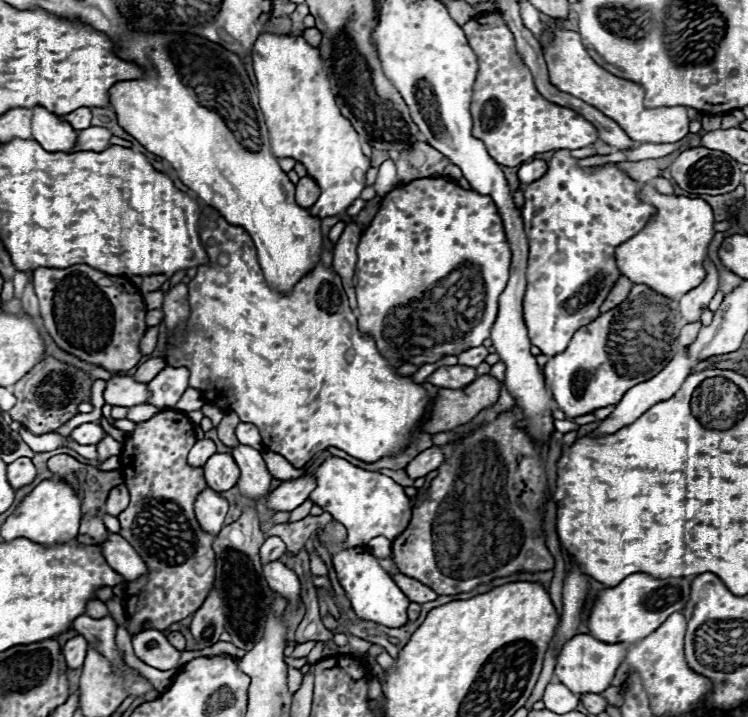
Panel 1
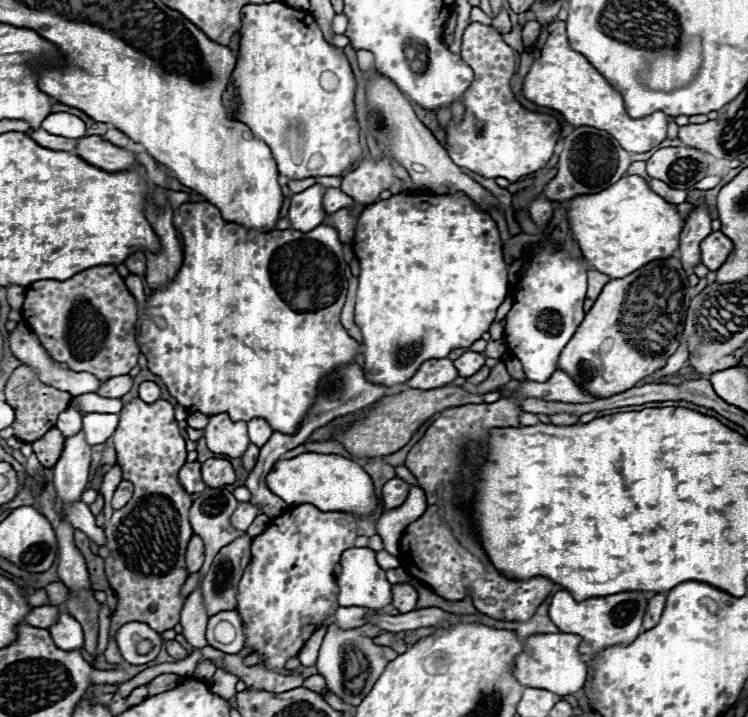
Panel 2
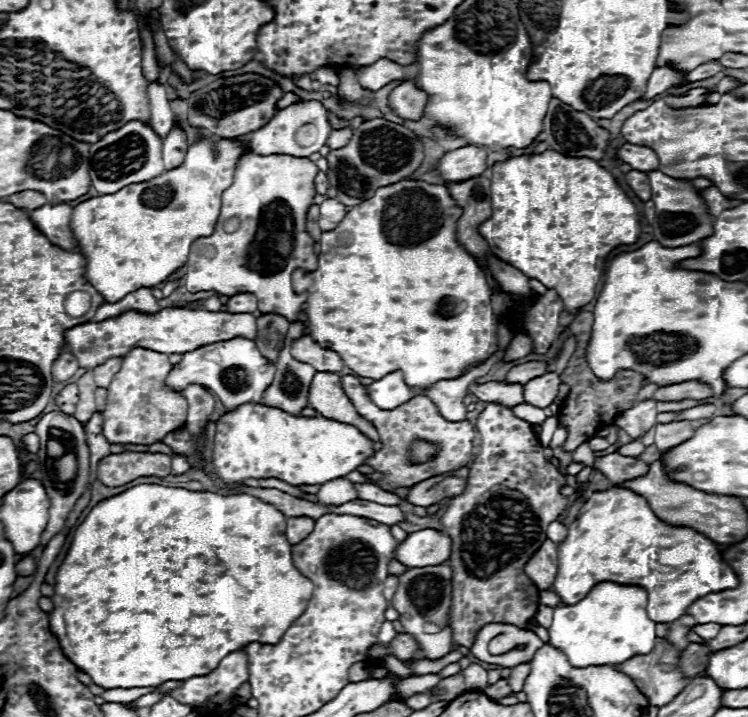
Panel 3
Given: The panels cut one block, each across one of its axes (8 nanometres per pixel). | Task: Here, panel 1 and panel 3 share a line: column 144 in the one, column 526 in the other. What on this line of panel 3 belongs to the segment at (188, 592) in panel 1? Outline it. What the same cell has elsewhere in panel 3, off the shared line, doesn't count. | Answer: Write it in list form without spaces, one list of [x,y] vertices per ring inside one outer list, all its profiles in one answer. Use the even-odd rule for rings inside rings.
[[[490,402],[490,404],[484,408],[484,412],[478,416],[476,430],[480,432],[482,444],[480,444],[478,456],[476,456],[474,462],[472,462],[472,468],[470,468],[472,472],[468,474],[468,484],[466,484],[466,488],[464,488],[464,492],[462,492],[460,496],[456,496],[456,498],[450,500],[450,504],[448,504],[448,508],[446,508],[444,516],[442,516],[444,532],[452,538],[452,554],[450,554],[448,562],[446,562],[446,564],[452,568],[452,608],[450,608],[450,620],[452,620],[452,624],[450,624],[450,628],[452,628],[452,632],[454,632],[454,644],[466,646],[466,648],[470,648],[470,646],[474,644],[476,634],[478,634],[478,630],[480,630],[484,624],[514,624],[514,626],[518,626],[518,628],[526,628],[526,624],[534,618],[534,614],[536,614],[536,610],[538,610],[538,604],[540,604],[540,602],[538,602],[538,588],[536,588],[536,584],[532,584],[532,580],[526,576],[524,564],[532,558],[532,554],[534,554],[534,552],[540,548],[540,544],[546,540],[546,528],[548,528],[548,524],[554,522],[554,520],[558,520],[558,518],[562,516],[562,512],[568,508],[568,498],[560,494],[560,488],[566,486],[566,476],[564,476],[560,470],[556,470],[556,468],[544,458],[544,446],[540,444],[540,440],[538,440],[538,436],[536,436],[536,432],[534,432],[534,428],[532,428],[530,422],[526,422],[526,420],[514,416],[514,412],[512,412],[510,408]]]

